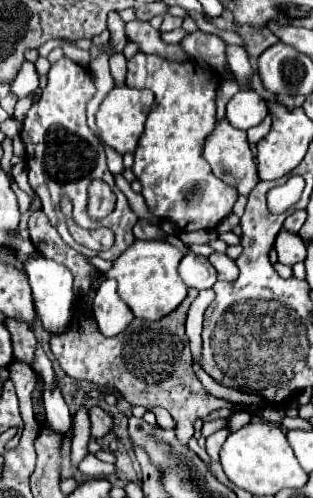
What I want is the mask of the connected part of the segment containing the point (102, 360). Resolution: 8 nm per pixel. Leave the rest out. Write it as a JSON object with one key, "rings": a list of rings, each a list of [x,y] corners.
{"rings":[[[188,289],[188,297],[174,309],[174,313],[162,317],[160,321],[144,321],[132,319],[132,323],[116,337],[104,337],[92,313],[86,313],[82,297],[76,299],[70,327],[64,333],[54,333],[50,337],[50,349],[58,359],[62,371],[80,381],[92,381],[100,387],[114,389],[120,393],[130,405],[144,405],[148,407],[164,407],[176,421],[176,437],[182,439],[186,445],[192,437],[192,425],[196,419],[206,419],[212,411],[222,407],[230,409],[232,413],[238,409],[246,409],[252,417],[256,417],[264,405],[244,405],[244,403],[230,403],[226,399],[212,397],[204,391],[200,379],[192,371],[192,355],[188,347],[188,337],[184,333],[184,321],[190,303],[196,299],[198,289]]]}

